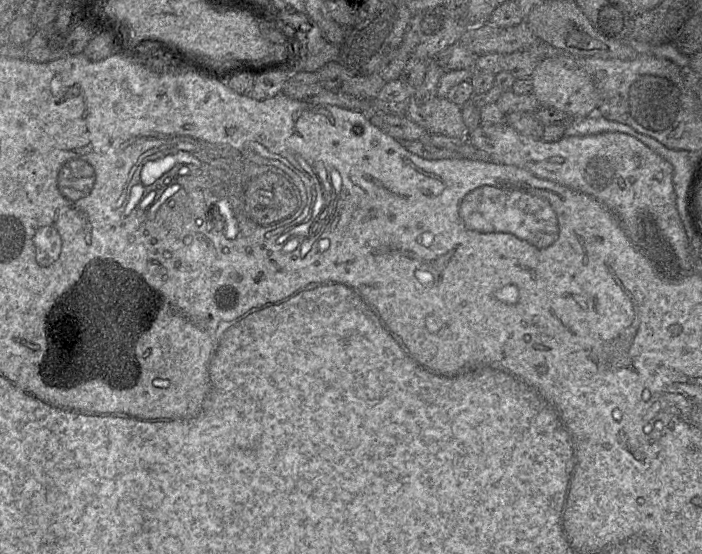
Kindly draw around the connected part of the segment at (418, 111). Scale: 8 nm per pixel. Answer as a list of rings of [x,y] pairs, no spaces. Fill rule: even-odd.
[[[436,96],[425,104],[408,102],[405,105],[405,116],[429,134],[468,141],[468,131],[462,118],[461,107],[446,97]]]

